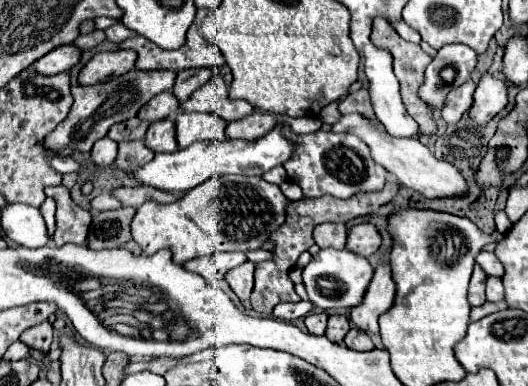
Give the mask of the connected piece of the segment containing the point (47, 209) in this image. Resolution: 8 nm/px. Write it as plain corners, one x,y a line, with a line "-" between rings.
46,199
40,207
44,221
46,221
46,229
48,229
48,237
54,235
54,199

